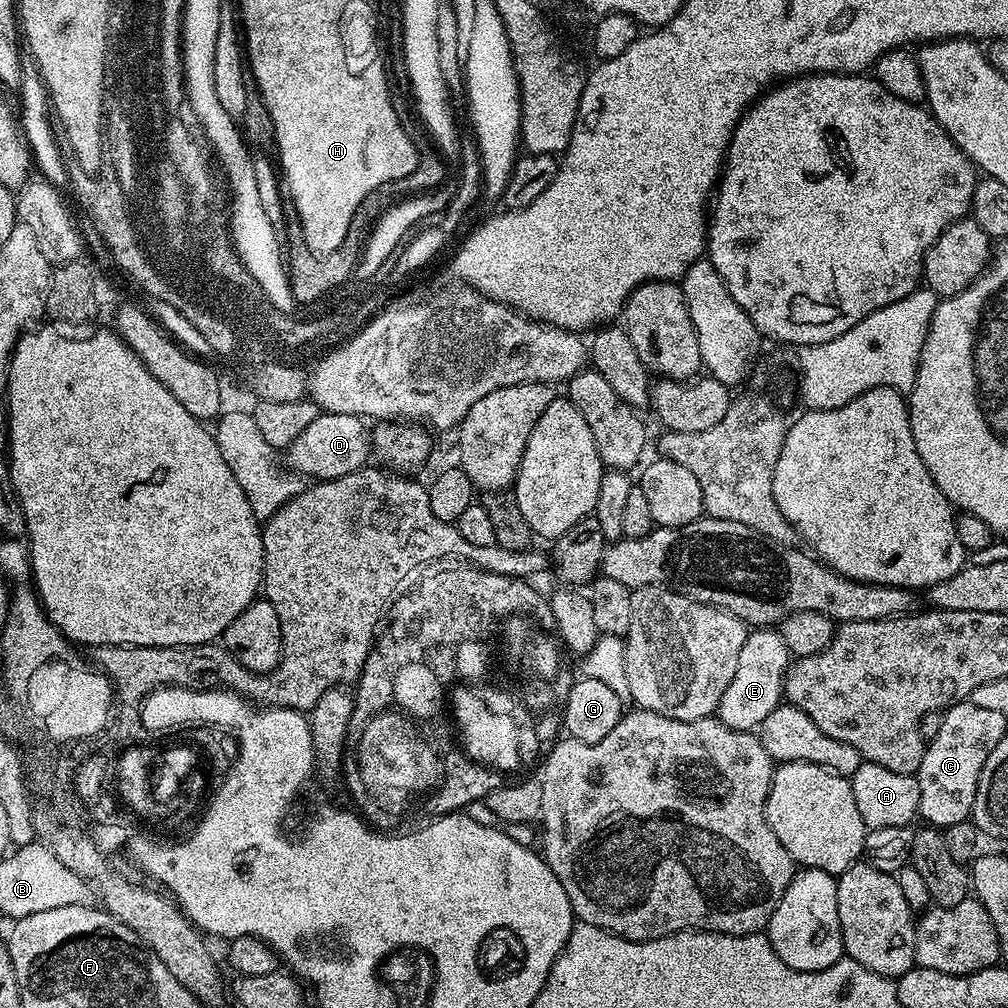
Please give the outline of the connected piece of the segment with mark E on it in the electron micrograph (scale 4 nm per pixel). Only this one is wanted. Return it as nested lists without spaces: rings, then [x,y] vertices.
[[[760,626],[749,631],[746,642],[738,654],[738,670],[722,694],[722,702],[715,715],[726,726],[736,732],[751,732],[759,729],[760,723],[782,702],[784,694],[784,675],[788,673],[790,653],[780,637],[779,631],[768,626]]]

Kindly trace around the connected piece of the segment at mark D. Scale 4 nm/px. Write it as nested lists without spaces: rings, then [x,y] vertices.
[[[321,411],[320,416],[314,418],[314,422],[310,422],[310,426],[306,426],[306,430],[302,430],[302,434],[298,434],[298,438],[294,438],[292,445],[287,448],[286,456],[289,460],[287,463],[301,477],[313,476],[311,479],[316,482],[342,478],[342,474],[350,474],[354,470],[365,467],[369,463],[370,428],[367,428],[364,424],[367,423],[354,414],[334,414],[333,412]]]

